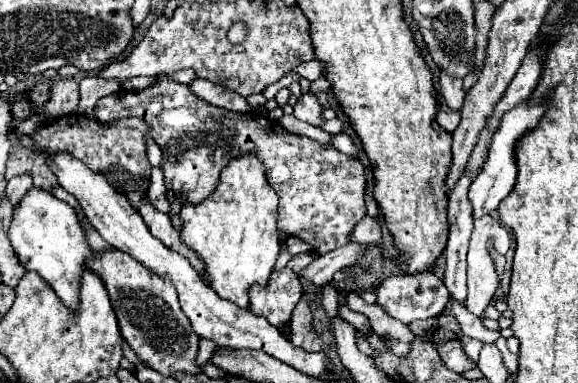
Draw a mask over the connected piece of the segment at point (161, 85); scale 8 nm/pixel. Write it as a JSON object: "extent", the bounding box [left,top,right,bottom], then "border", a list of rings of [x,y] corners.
{"extent":[93,76,367,254],"border":[[[161,76],[155,80],[153,86],[138,92],[126,92],[126,98],[117,98],[113,95],[105,96],[97,102],[93,114],[101,122],[111,122],[119,118],[129,118],[129,116],[141,116],[149,128],[153,140],[159,144],[163,150],[163,166],[161,170],[165,172],[165,182],[169,188],[173,188],[177,194],[181,192],[181,202],[201,202],[207,198],[215,186],[221,168],[235,158],[235,154],[245,154],[245,152],[255,152],[259,154],[259,160],[265,164],[267,170],[267,180],[271,188],[279,196],[279,218],[277,226],[285,230],[291,236],[297,236],[305,240],[313,252],[317,254],[327,254],[343,244],[349,242],[349,236],[353,228],[359,224],[359,220],[365,218],[367,206],[365,206],[365,168],[359,160],[341,154],[333,146],[321,146],[319,142],[291,134],[287,132],[279,122],[269,120],[261,114],[243,114],[243,112],[231,112],[225,108],[211,106],[203,98],[195,96],[187,84],[179,84],[171,80],[169,76]]]}

